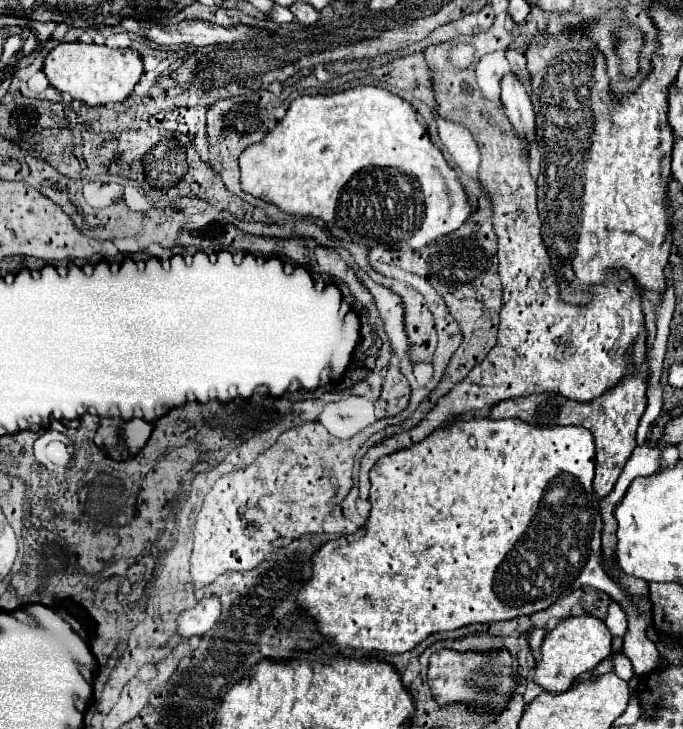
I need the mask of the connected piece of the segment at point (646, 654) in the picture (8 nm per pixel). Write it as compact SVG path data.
M631 610L627 612L627 622L629 622L629 628L627 628L627 634L623 636L623 652L631 660L635 674L645 676L647 672L657 668L657 660L659 660L659 652L655 644L649 642L645 636L645 630L651 624L651 618Z

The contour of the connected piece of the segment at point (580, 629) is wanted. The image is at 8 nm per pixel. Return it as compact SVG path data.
M591 614L569 616L561 620L553 630L547 632L541 648L543 658L537 664L537 672L535 672L535 682L541 684L547 692L563 692L581 674L593 670L599 662L609 658L613 652L611 646L613 646L613 636L609 634L607 626L599 618Z

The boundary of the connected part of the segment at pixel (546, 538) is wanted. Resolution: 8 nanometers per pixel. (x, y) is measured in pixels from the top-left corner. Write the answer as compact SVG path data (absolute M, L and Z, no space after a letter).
M469 418L469 420L451 420L443 428L433 430L423 442L415 446L387 454L375 462L371 468L371 516L363 528L355 534L341 536L339 540L327 542L313 562L313 578L299 592L301 608L311 614L319 630L327 638L335 638L337 650L351 646L355 652L391 652L403 654L417 646L433 632L457 630L475 622L499 622L511 620L517 616L527 616L539 610L545 610L561 596L571 594L577 588L593 586L613 596L617 602L625 600L623 590L605 574L601 560L601 530L603 520L599 514L599 496L593 490L595 478L595 440L591 432L583 426L531 426L519 418L491 420L491 418Z

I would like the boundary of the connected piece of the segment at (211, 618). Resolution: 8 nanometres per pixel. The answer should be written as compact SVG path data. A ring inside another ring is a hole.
M209 596L197 602L195 608L189 608L177 618L177 632L183 638L203 636L213 628L213 622L221 616L221 602L217 596Z

